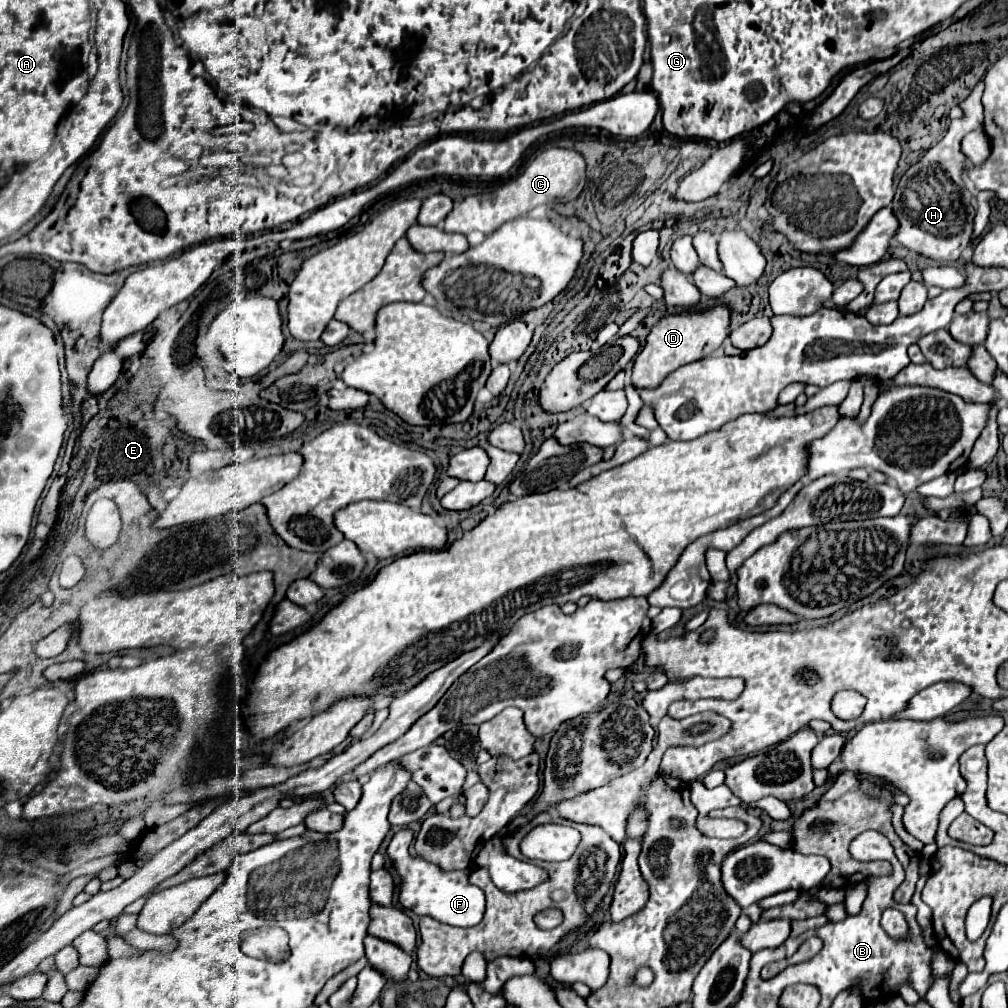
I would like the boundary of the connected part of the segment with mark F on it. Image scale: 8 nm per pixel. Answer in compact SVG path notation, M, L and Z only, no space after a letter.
M402 827L388 845L388 857L400 875L400 903L404 909L412 909L416 915L430 915L436 921L454 927L474 927L484 917L484 893L468 881L468 869L462 871L442 871L420 857L410 857L408 847L414 839L414 831Z

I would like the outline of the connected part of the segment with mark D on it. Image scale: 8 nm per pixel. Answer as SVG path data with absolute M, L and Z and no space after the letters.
M722 303L708 307L704 311L684 311L684 313L662 317L650 329L646 337L646 345L634 361L634 373L632 373L634 387L654 389L674 369L712 355L722 345L722 341L730 335L730 313L732 313L730 307Z

